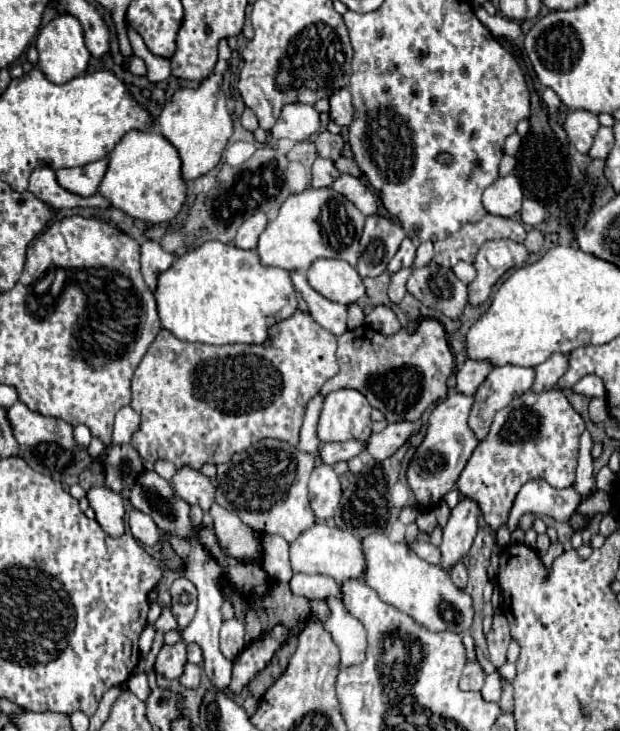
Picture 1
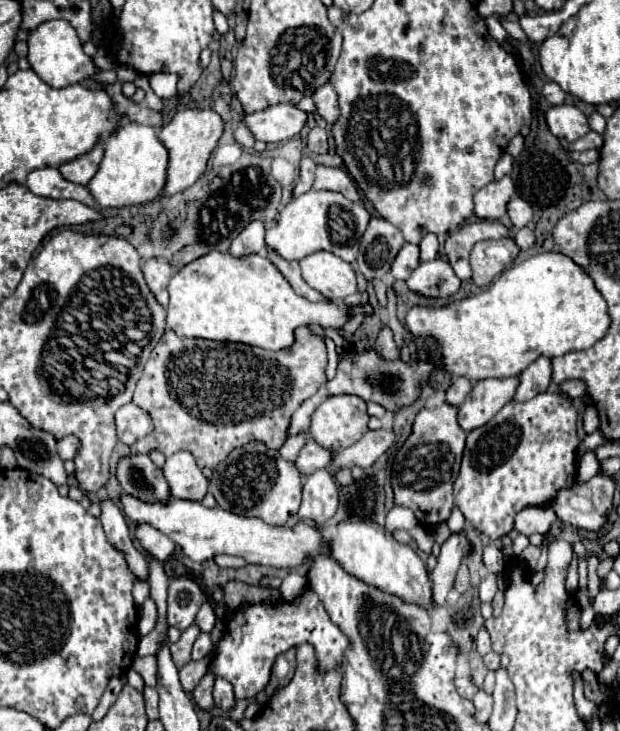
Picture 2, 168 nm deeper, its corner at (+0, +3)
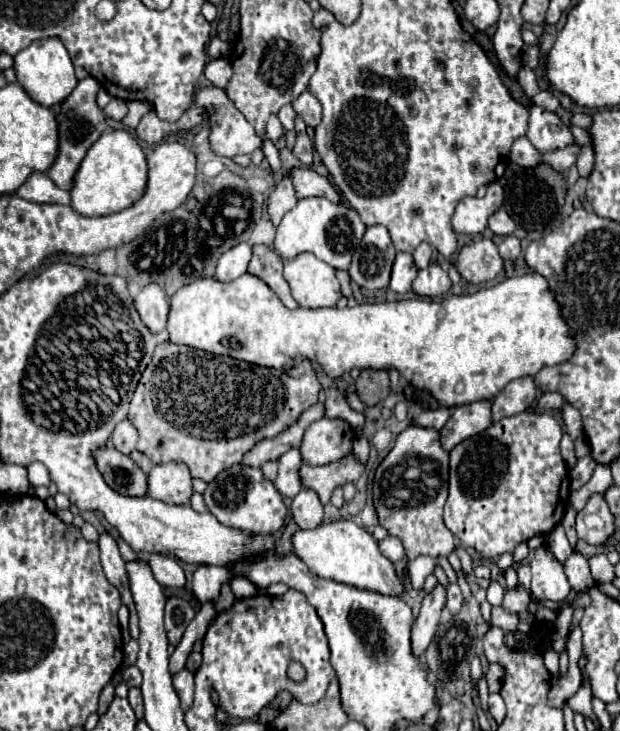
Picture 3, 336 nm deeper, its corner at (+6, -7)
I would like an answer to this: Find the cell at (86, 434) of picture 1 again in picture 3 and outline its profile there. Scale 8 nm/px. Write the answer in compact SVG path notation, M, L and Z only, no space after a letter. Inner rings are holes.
M33 462L33 464L27 466L27 472L29 472L29 484L33 488L37 488L37 486L49 486L51 478L49 478L49 470L45 468L45 464Z

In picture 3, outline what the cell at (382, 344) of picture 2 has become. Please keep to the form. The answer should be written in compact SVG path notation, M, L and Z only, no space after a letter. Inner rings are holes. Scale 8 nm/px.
M365 368L365 370L361 370L361 374L355 382L355 388L357 388L359 398L367 406L375 406L377 402L385 400L389 394L389 374L387 374L387 370Z

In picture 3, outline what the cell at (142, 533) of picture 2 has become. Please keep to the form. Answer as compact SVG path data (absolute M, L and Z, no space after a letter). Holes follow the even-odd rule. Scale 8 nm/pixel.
M149 554L147 558L151 572L155 576L155 580L161 586L185 586L185 574L183 568L179 566L179 562L171 556L165 554Z

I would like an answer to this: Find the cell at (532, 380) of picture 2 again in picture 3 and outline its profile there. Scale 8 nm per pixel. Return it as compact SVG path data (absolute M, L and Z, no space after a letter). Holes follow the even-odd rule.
M523 376L509 382L503 388L503 392L493 398L493 422L505 416L515 416L519 412L525 412L527 408L531 408L535 394L537 394L537 386L533 376Z

